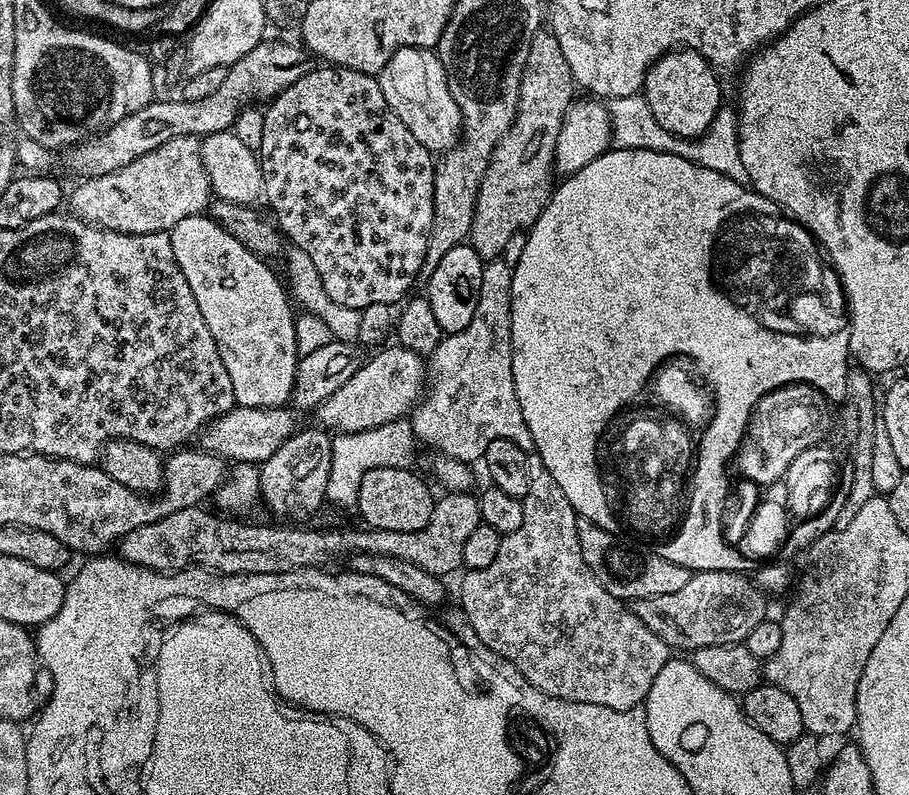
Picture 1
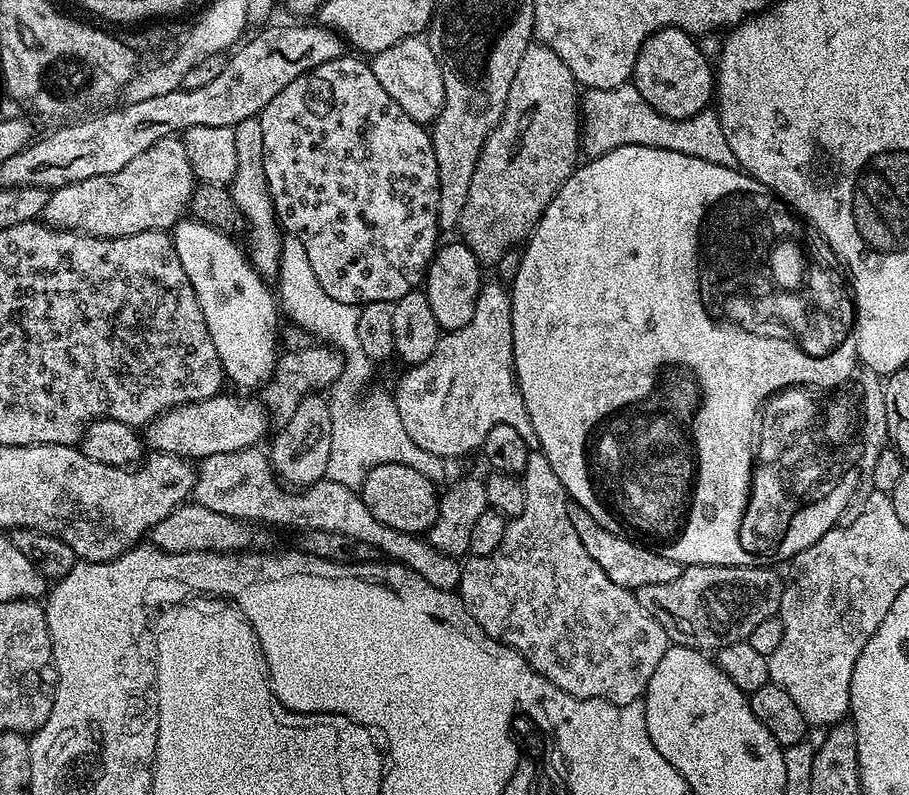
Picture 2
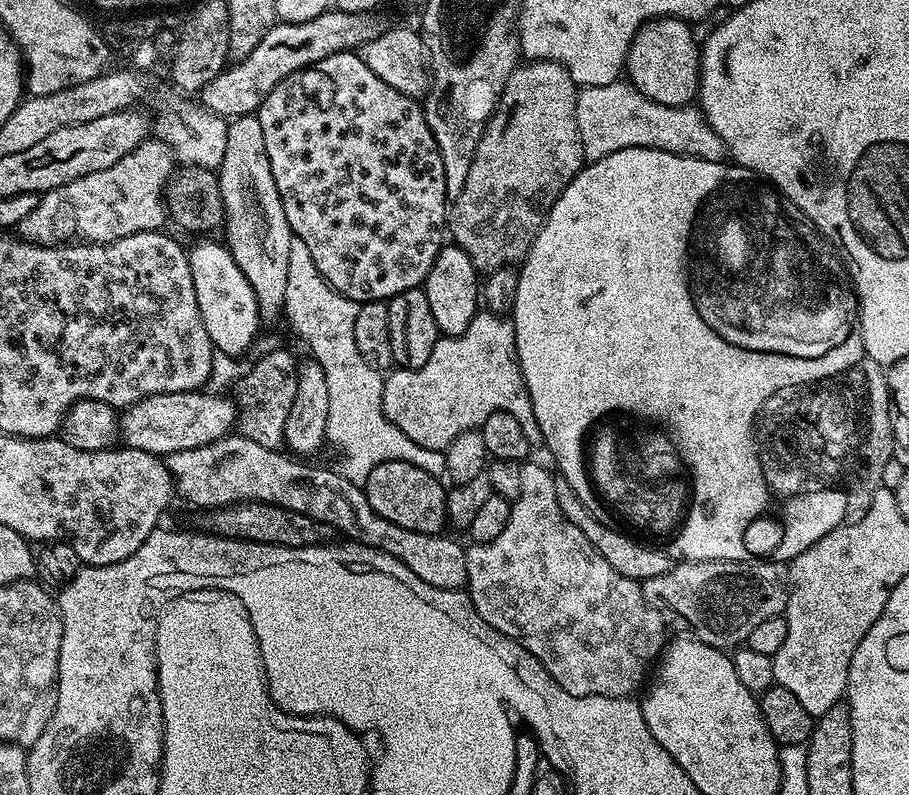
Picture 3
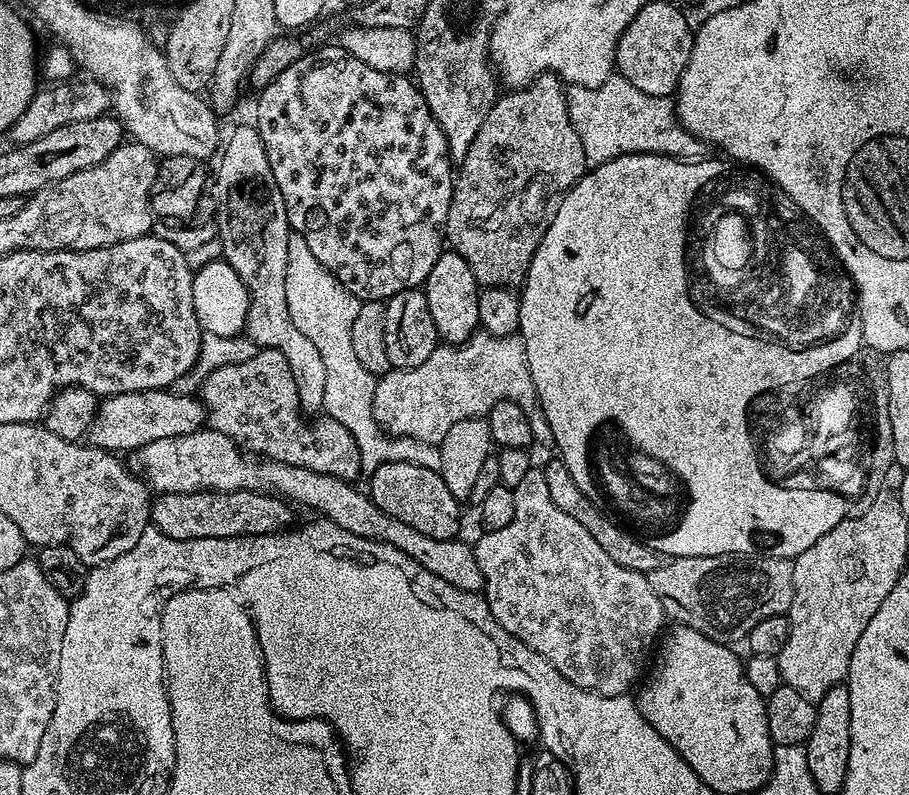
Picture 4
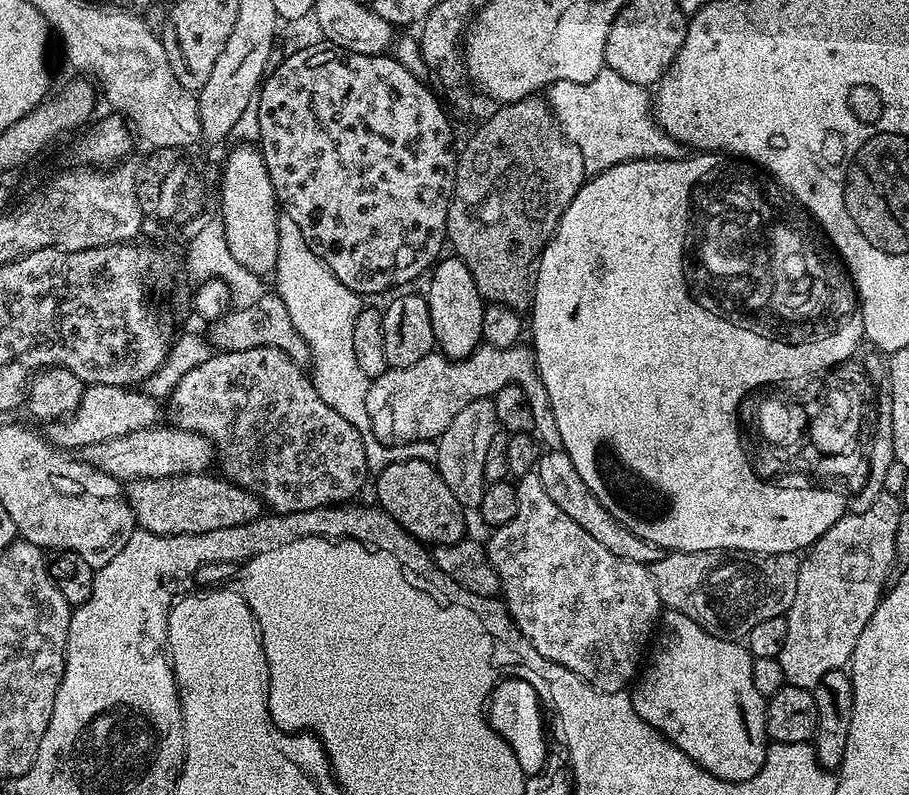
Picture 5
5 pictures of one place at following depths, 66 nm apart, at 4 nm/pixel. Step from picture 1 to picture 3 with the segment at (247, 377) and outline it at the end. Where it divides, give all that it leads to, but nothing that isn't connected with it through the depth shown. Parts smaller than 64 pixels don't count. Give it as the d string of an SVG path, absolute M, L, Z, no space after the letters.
M204 238L201 244L187 249L190 262L190 274L194 278L194 294L198 298L198 310L202 314L202 322L206 322L206 334L210 334L213 347L230 358L236 358L245 349L253 347L253 341L262 328L258 302L254 298L254 290L250 282L246 282L246 274L238 270L238 262L230 254L230 250L223 243L215 244L214 241Z

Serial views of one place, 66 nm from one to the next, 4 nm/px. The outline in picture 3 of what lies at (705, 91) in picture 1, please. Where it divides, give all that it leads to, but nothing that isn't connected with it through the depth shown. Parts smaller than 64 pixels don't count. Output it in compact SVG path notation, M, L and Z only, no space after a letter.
M657 16L655 20L645 20L644 25L636 32L630 42L630 50L626 61L627 79L646 98L659 104L682 108L691 105L697 99L700 86L700 49L698 40L692 37L693 25L677 16Z

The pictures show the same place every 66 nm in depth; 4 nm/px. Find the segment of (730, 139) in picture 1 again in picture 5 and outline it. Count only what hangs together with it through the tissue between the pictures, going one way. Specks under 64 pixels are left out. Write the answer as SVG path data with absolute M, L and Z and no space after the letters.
M605 67L590 82L554 82L546 89L546 99L552 108L552 116L556 125L564 131L564 136L578 146L582 153L584 170L588 176L596 176L599 172L610 170L610 166L618 166L631 160L682 160L686 149L670 134L660 129L660 124L654 115L654 104L650 92L643 84L626 82L622 74L614 74L614 70Z

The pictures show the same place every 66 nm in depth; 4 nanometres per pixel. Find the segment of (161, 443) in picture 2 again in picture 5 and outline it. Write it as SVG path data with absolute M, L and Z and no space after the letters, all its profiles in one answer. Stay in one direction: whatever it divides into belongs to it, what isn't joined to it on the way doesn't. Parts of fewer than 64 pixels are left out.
M90 384L85 387L84 397L80 399L80 405L75 412L67 418L49 423L46 436L57 448L83 450L89 448L91 444L106 442L110 438L122 438L122 434L153 427L157 423L156 406L157 401L143 390Z

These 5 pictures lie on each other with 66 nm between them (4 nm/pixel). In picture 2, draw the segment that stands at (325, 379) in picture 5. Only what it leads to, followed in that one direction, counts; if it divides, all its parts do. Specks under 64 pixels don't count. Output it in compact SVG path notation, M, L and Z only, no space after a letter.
M285 235L281 239L280 245L280 268L276 277L278 291L278 304L289 316L287 318L293 325L299 326L311 337L322 341L325 345L335 348L344 356L344 366L339 378L334 380L328 390L328 405L330 406L331 416L331 436L330 436L330 457L327 463L327 474L325 479L338 482L339 485L346 486L352 491L359 491L364 484L365 478L370 474L370 470L376 466L382 465L406 465L424 474L432 483L440 484L446 476L447 461L438 455L430 454L429 451L423 450L416 446L410 439L410 434L403 429L402 420L393 405L388 406L366 406L365 402L360 400L360 396L372 376L373 361L367 358L362 346L358 342L358 314L360 308L354 304L336 301L330 298L326 290L319 285L318 278L311 269L310 260L306 255L306 250L302 247L302 242L298 238Z

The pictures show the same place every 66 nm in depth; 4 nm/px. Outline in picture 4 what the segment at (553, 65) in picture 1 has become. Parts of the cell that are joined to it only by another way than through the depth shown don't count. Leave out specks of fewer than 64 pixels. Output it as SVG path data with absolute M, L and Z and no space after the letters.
M545 74L524 88L513 88L505 93L492 105L478 134L474 134L474 142L470 142L470 150L466 150L463 160L459 161L444 235L447 247L466 258L466 266L470 266L477 284L485 288L515 289L523 285L528 276L530 262L564 193L584 177L589 165L582 150L582 138L578 138L578 130L574 130L570 122L565 81Z

